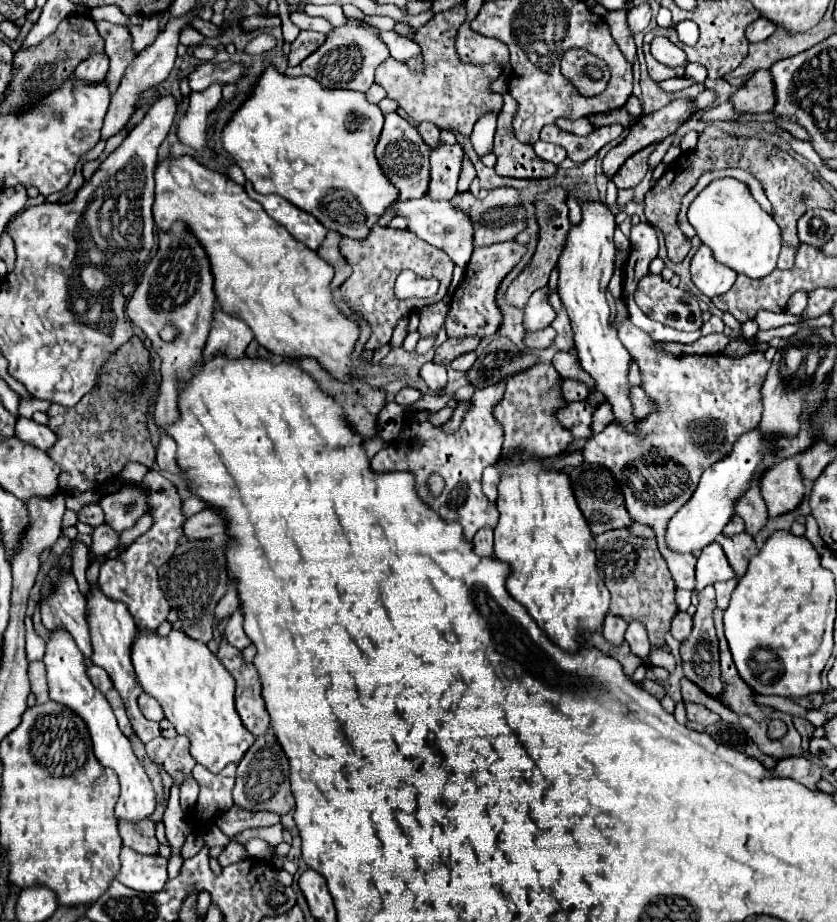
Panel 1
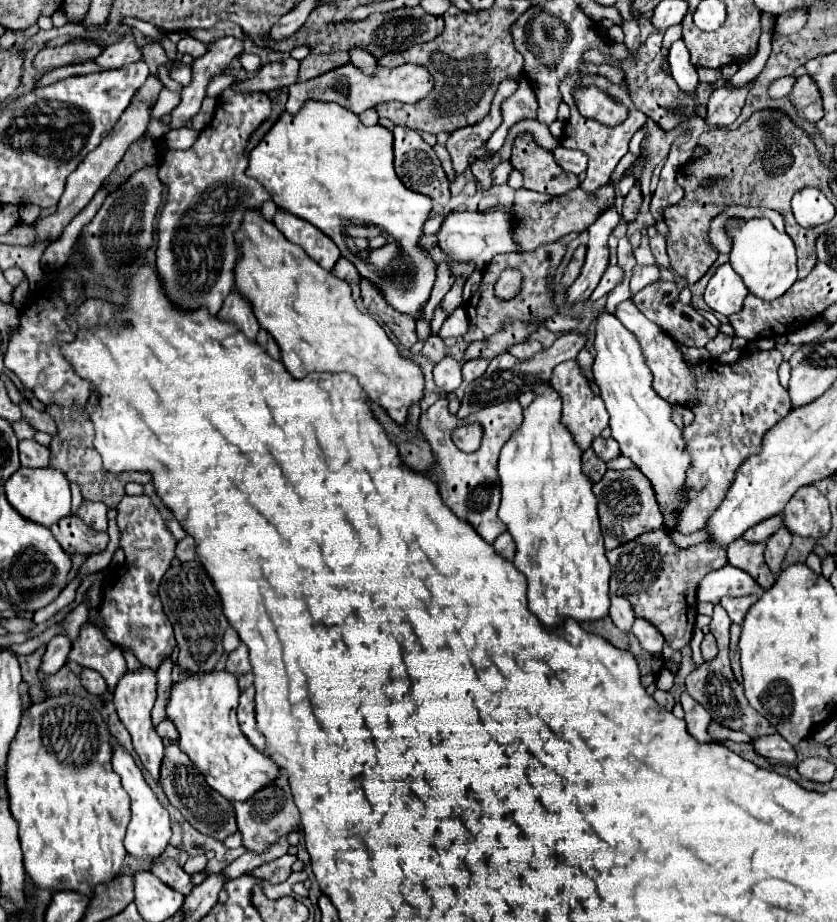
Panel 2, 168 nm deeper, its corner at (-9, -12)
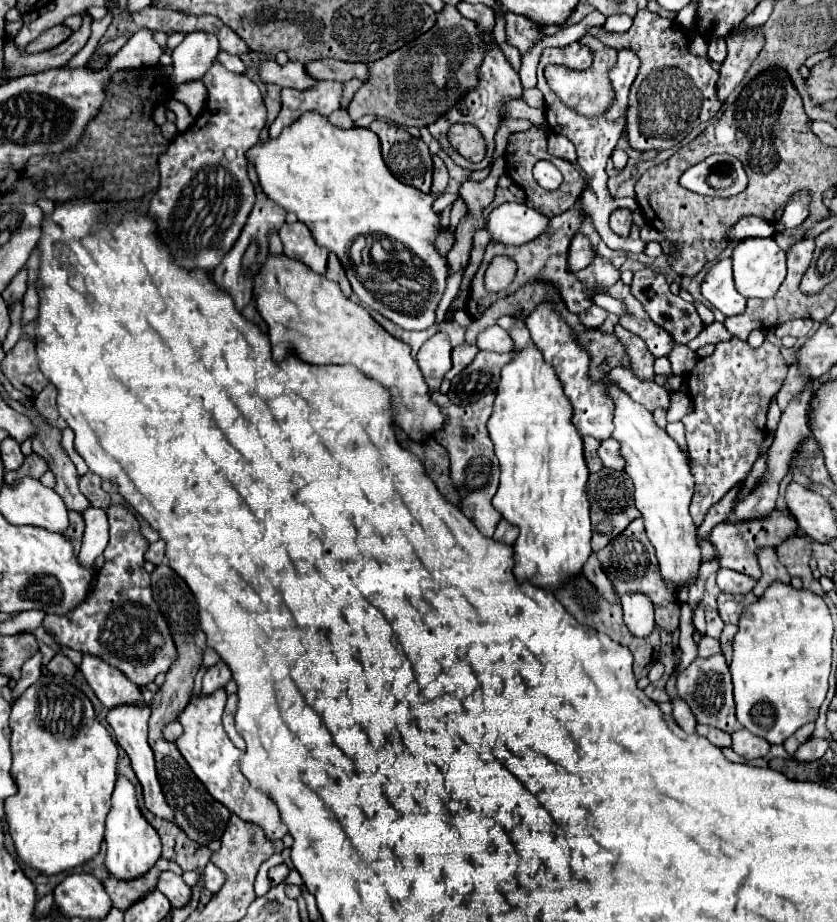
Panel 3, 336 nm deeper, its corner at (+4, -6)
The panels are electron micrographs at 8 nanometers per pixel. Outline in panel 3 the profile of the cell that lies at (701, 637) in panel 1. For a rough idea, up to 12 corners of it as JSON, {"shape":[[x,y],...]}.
{"shape":[[722,654],[698,656],[678,674],[678,696],[698,724],[728,734],[732,680]]}

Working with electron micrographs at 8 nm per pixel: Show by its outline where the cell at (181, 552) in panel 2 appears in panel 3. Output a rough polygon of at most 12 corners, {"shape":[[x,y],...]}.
{"shape":[[160,540],[150,544],[146,560],[158,566],[164,562],[164,546]]}

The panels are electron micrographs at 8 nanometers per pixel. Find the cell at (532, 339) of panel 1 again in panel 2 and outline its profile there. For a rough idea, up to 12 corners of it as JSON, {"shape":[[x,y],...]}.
{"shape":[[539,340],[525,342],[509,348],[515,358],[527,360],[543,350]]}

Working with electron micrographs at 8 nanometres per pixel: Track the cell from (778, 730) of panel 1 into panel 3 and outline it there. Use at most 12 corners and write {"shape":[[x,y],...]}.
{"shape":[[748,730],[732,734],[732,750],[746,760],[768,756],[770,744]]}

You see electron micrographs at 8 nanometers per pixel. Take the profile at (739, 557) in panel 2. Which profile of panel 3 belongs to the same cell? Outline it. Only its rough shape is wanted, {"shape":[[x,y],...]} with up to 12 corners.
{"shape":[[792,514],[722,522],[710,542],[722,568],[762,576],[756,552],[796,536]]}

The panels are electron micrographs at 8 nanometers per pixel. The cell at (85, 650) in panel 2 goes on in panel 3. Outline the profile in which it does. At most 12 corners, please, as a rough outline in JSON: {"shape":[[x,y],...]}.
{"shape":[[86,658],[80,670],[108,708],[148,706],[120,670]]}

